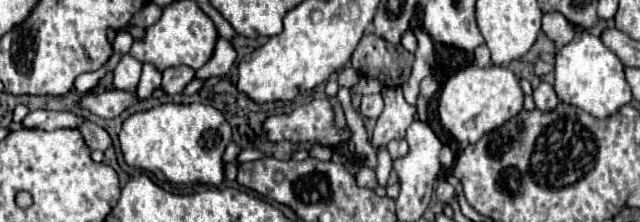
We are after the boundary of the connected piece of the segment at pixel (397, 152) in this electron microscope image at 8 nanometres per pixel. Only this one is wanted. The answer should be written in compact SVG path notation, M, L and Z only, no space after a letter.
M392 140L392 142L388 144L388 152L390 152L390 156L392 156L394 160L406 156L406 152L408 152L408 144L406 144L406 140Z

